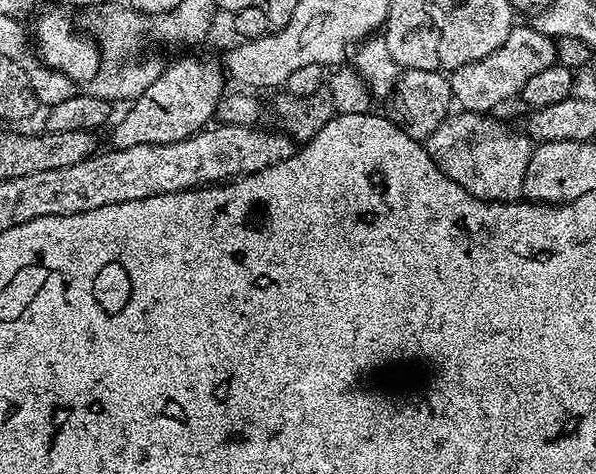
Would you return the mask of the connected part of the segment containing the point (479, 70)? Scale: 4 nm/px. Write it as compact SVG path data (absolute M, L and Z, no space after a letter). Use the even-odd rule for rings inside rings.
M534 26L513 27L506 42L502 42L494 54L486 54L486 58L478 58L478 62L451 69L448 81L452 87L452 99L463 111L491 113L495 104L504 104L511 96L519 97L534 74L540 74L556 63L556 40L553 37L542 34Z

